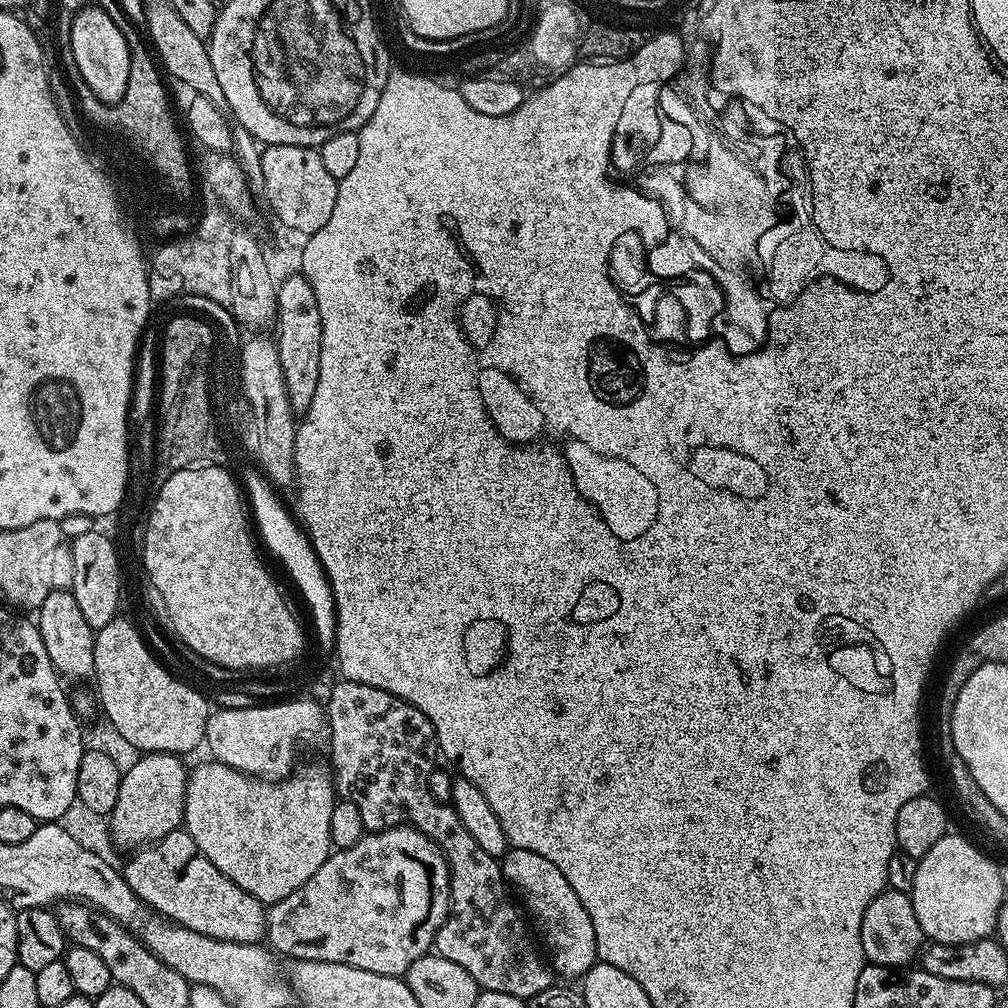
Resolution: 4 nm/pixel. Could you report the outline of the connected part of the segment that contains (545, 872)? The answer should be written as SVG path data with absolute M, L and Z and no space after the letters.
M509 847L500 860L500 869L504 879L508 881L511 891L522 901L523 907L528 907L527 915L532 915L531 923L540 927L544 935L543 947L548 947L551 967L555 975L576 976L582 978L592 969L596 959L596 935L594 922L590 922L590 914L586 914L586 906L578 902L578 894L566 882L562 870L554 866L554 862L546 862L542 854L534 854L534 850L522 850Z

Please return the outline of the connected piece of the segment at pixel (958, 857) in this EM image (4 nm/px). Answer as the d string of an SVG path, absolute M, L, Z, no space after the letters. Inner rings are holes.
M946 834L942 838L938 838L938 842L934 842L934 846L930 846L930 850L926 850L924 856L919 857L916 873L914 874L914 886L911 890L912 905L914 906L914 914L918 914L918 926L922 926L925 937L929 941L938 944L965 944L966 942L974 942L975 940L989 939L996 931L996 919L1000 913L1000 903L1006 898L1004 892L1004 880L1000 877L1000 872L996 869L996 864L984 852L979 852L970 841L964 836L952 836Z

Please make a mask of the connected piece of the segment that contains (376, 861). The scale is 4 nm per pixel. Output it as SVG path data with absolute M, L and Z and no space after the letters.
M407 826L402 828L391 828L385 832L370 832L364 835L361 840L354 842L354 846L333 851L332 855L318 866L318 870L294 894L286 894L278 903L267 909L268 926L266 929L266 940L273 953L281 957L288 956L292 960L313 960L314 962L338 962L346 966L354 966L358 970L370 970L374 974L386 974L387 976L403 977L409 966L418 962L418 958L429 955L436 943L438 930L448 919L452 895L448 885L448 862L444 859L444 853L429 836L422 834L416 828Z

